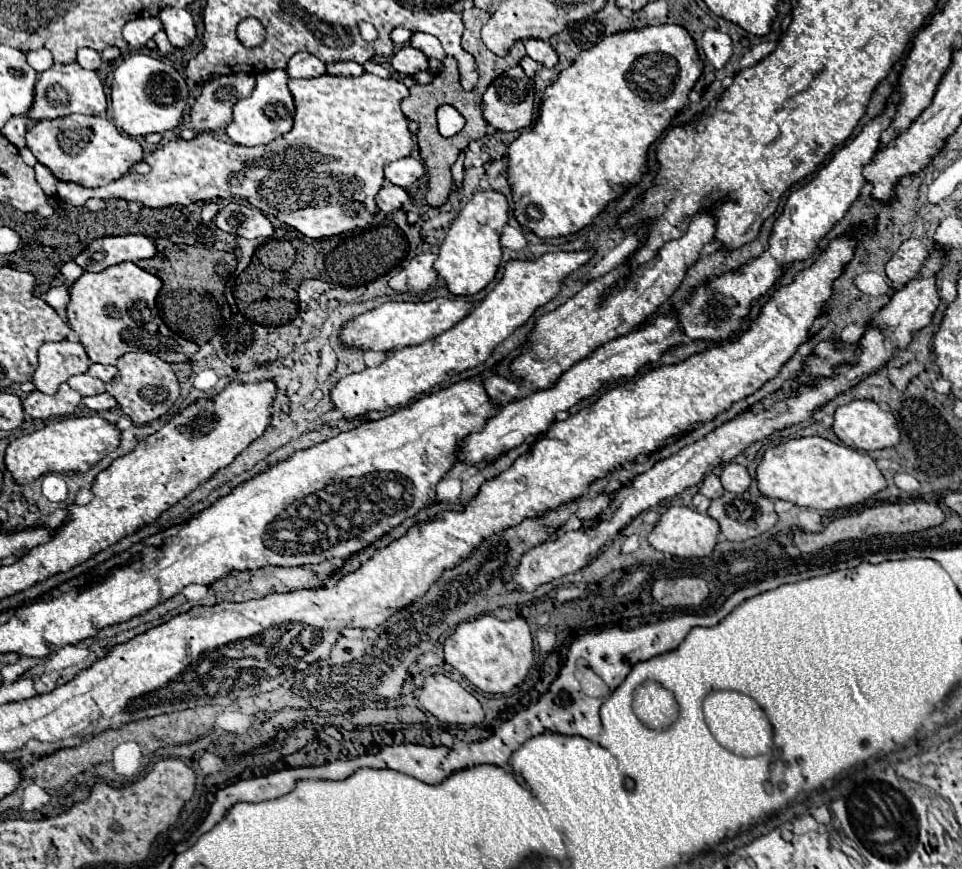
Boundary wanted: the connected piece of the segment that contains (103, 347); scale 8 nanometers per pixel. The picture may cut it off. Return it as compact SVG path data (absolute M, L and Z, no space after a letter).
M120 262L96 274L84 272L68 286L70 302L66 306L66 316L92 362L116 364L122 354L140 350L152 352L172 364L194 356L198 346L176 336L160 320L156 310L156 294L160 288L162 280L158 276L148 274L132 262Z

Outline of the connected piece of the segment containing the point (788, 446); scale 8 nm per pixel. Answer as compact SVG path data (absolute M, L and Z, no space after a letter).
M820 436L796 438L768 448L756 470L756 480L764 496L782 498L792 504L816 510L860 504L886 488L886 478L878 470L874 458Z

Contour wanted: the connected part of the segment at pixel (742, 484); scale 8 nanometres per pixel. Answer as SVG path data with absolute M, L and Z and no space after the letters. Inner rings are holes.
M726 464L720 478L722 478L722 486L734 494L746 492L750 486L750 480L752 480L748 470L742 464Z

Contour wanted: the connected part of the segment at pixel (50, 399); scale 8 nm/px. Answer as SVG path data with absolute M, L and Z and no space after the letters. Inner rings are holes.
M62 384L60 390L54 396L42 394L38 390L30 392L28 398L22 402L26 414L30 414L32 418L50 418L50 416L68 416L76 410L76 406L80 404L82 396L78 392L74 392L68 384Z

